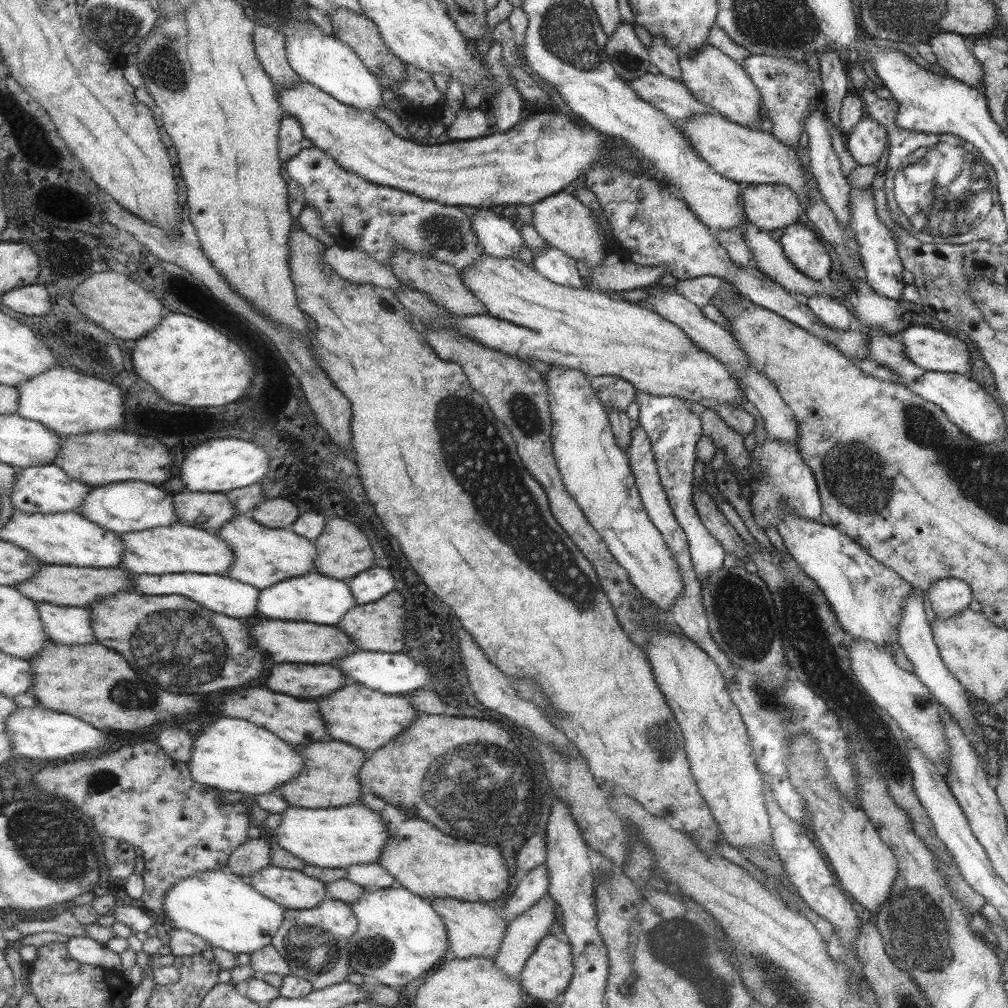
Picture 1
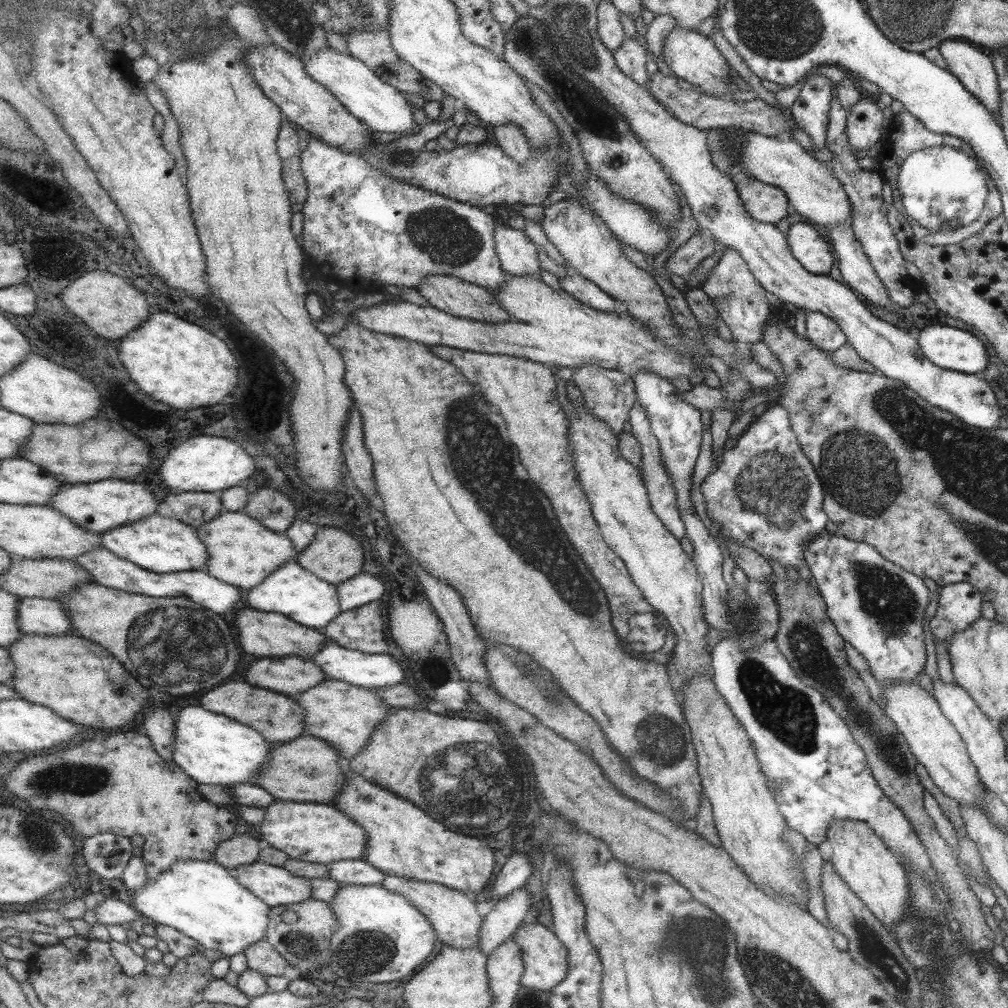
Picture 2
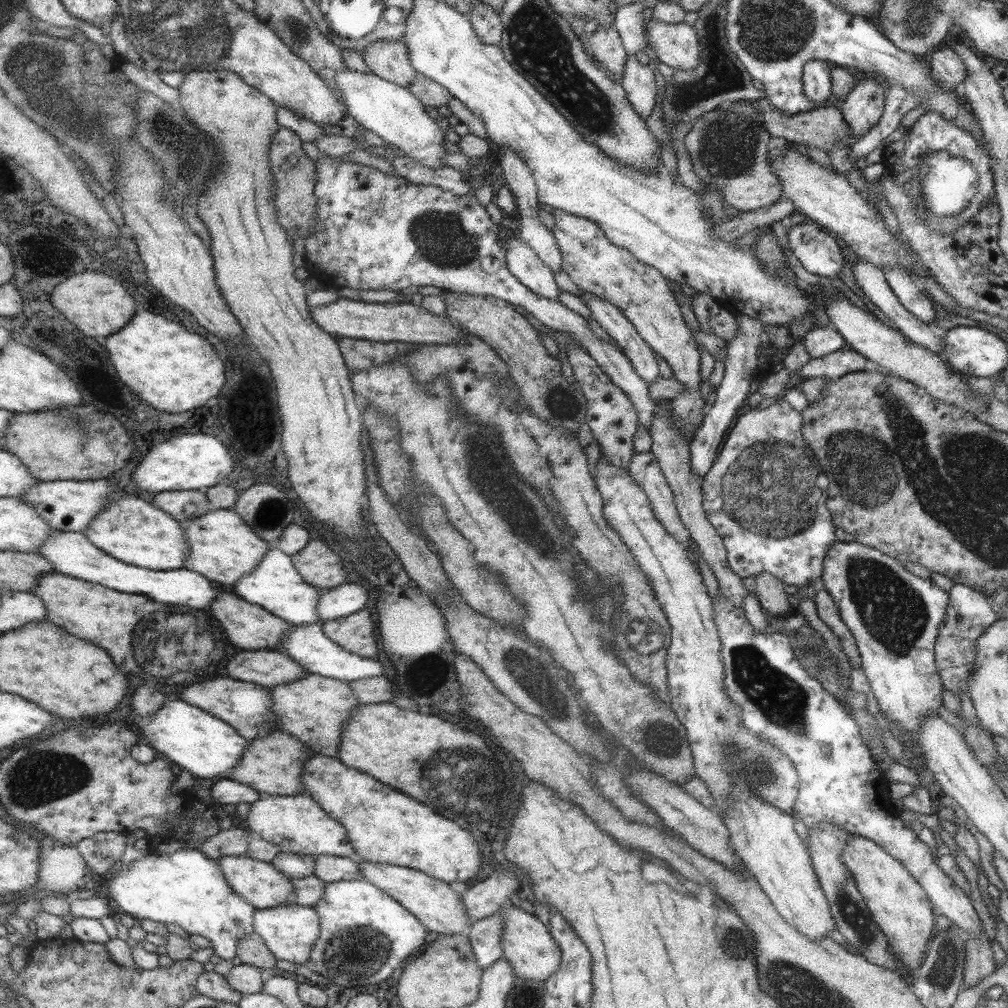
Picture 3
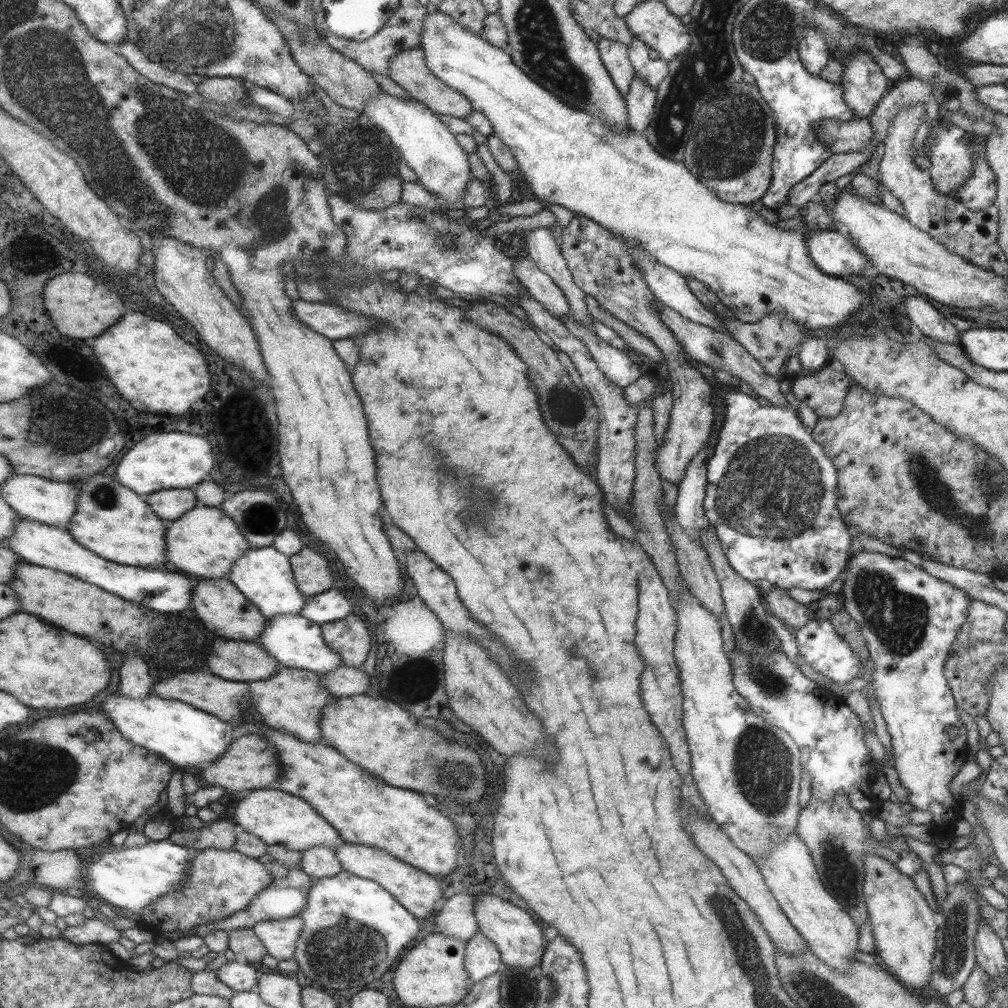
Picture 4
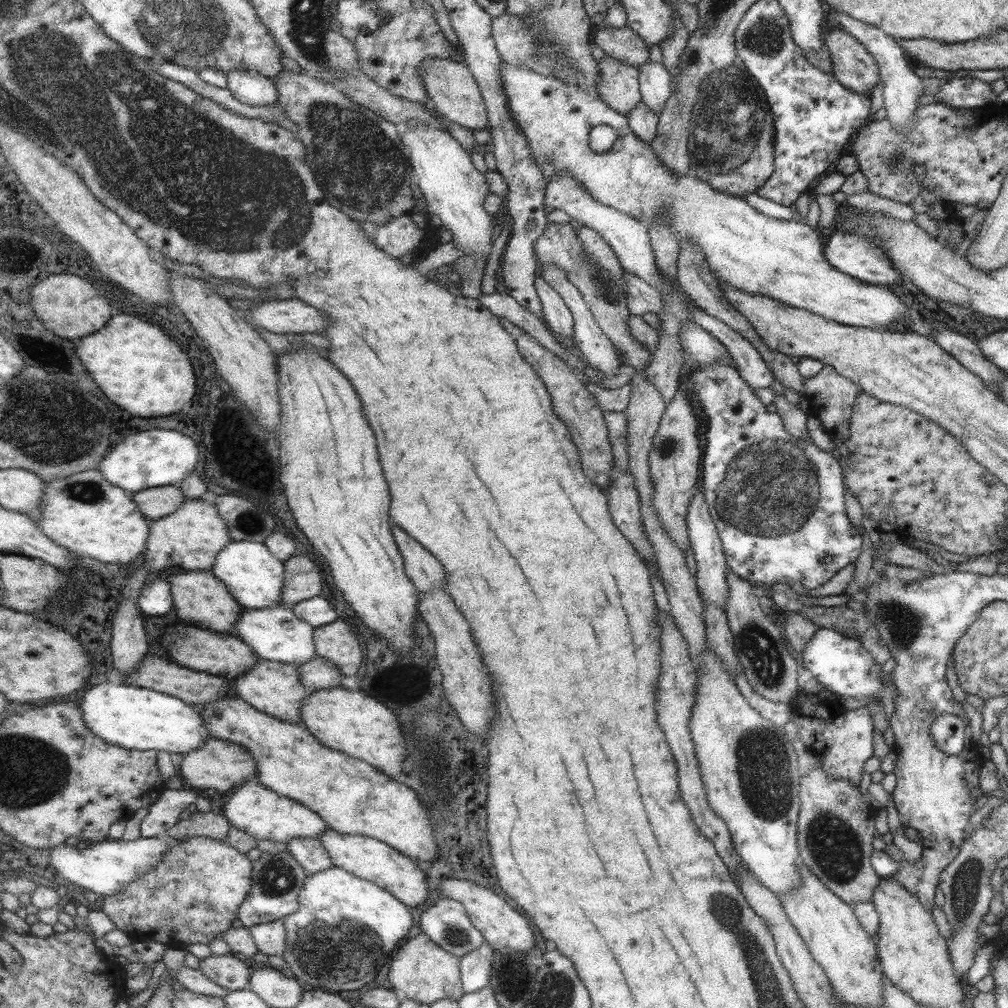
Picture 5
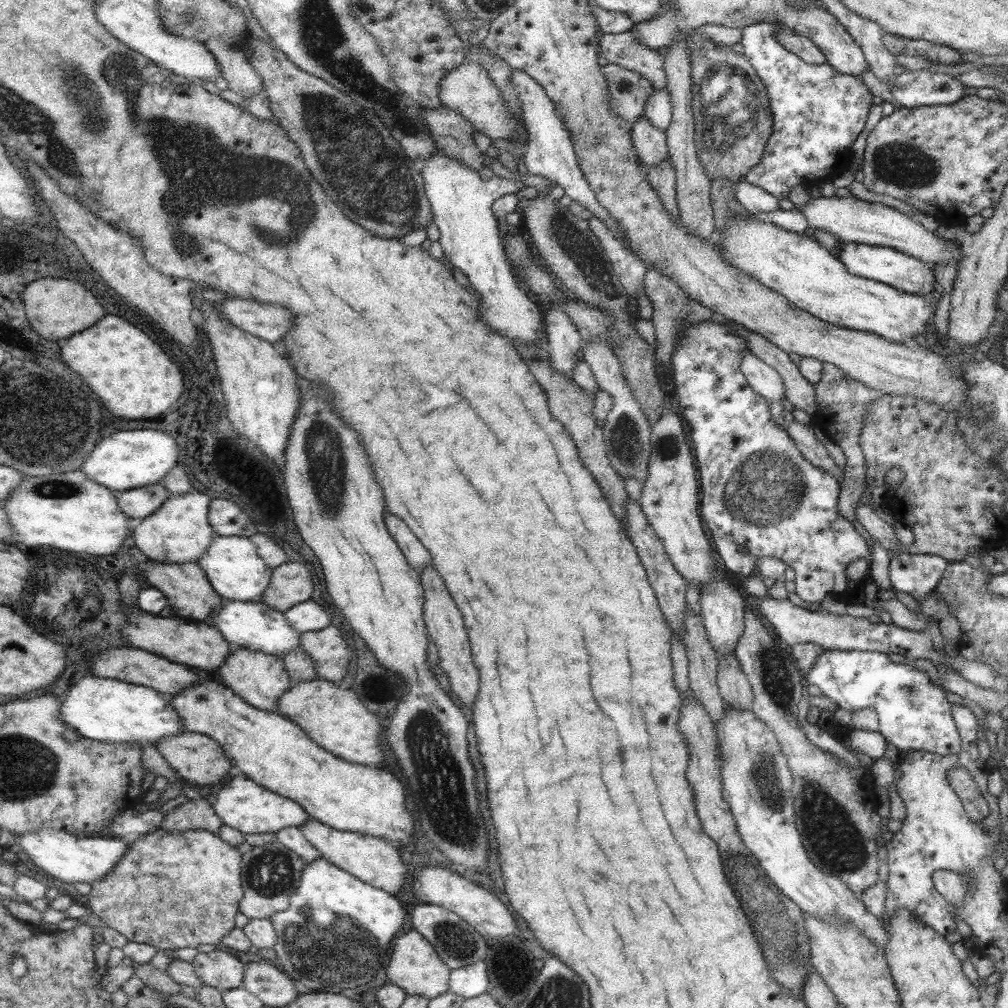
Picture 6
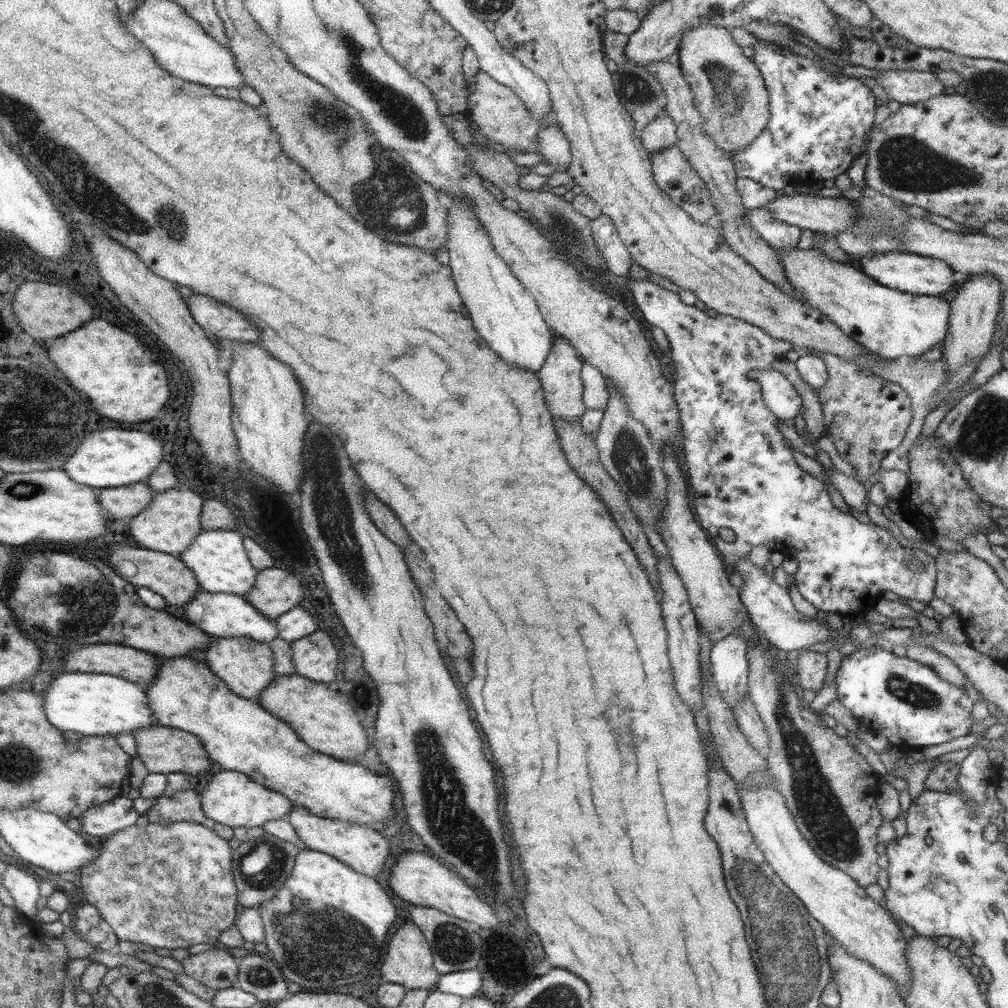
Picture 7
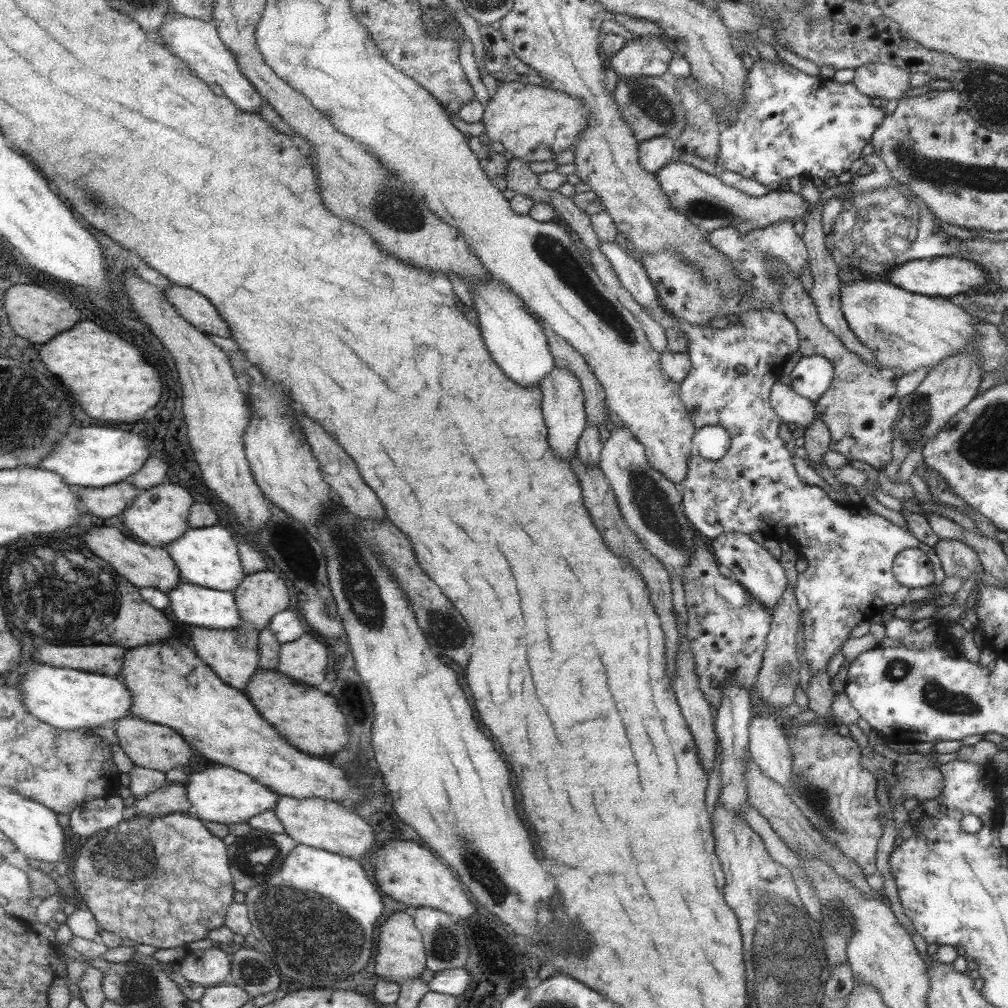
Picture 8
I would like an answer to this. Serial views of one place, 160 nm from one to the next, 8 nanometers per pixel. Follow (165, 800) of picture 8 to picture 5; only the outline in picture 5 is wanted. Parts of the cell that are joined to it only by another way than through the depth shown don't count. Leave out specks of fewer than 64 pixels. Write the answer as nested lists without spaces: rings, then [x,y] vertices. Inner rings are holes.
[[[193,810],[193,815],[180,821],[167,833],[167,838],[174,842],[183,842],[195,837],[208,837],[215,841],[227,841],[233,826],[228,818],[219,814],[198,812]]]

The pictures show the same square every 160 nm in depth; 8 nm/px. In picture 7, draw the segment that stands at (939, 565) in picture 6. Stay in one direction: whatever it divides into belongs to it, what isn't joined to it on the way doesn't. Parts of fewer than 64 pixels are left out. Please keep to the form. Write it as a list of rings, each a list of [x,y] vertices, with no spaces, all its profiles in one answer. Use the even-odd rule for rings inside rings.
[[[629,274],[625,276],[627,278],[627,288],[633,296],[633,300],[637,306],[637,314],[642,315],[642,319],[647,321],[649,325],[659,328],[669,341],[669,355],[670,361],[675,363],[672,370],[673,392],[676,395],[677,408],[680,409],[680,422],[681,422],[681,450],[682,460],[685,463],[685,472],[688,474],[688,483],[690,487],[693,487],[693,508],[697,515],[697,520],[700,520],[700,524],[704,527],[705,532],[709,533],[712,538],[713,544],[716,545],[717,550],[721,552],[721,556],[724,557],[725,563],[730,566],[739,559],[739,556],[748,556],[748,552],[754,546],[765,546],[770,552],[780,552],[784,559],[793,559],[799,564],[798,570],[793,574],[793,580],[797,587],[797,592],[805,599],[809,604],[812,604],[816,610],[822,610],[823,612],[833,612],[843,616],[843,614],[855,614],[855,616],[866,613],[868,610],[874,608],[874,604],[882,596],[882,592],[893,592],[901,598],[909,598],[909,600],[917,600],[917,602],[929,602],[934,596],[935,584],[936,584],[936,560],[932,556],[927,555],[919,549],[911,549],[907,542],[903,542],[896,533],[887,533],[885,527],[877,525],[872,522],[872,525],[863,526],[863,523],[859,524],[857,520],[851,518],[851,514],[843,514],[839,510],[835,510],[829,502],[829,496],[827,496],[827,490],[825,490],[825,484],[809,474],[805,474],[793,460],[791,456],[791,450],[789,450],[790,444],[787,444],[787,440],[783,440],[783,436],[779,433],[777,418],[771,411],[765,406],[761,399],[761,391],[759,389],[760,384],[756,383],[752,379],[745,377],[745,373],[749,370],[763,370],[767,369],[777,360],[777,358],[783,358],[785,353],[791,351],[793,345],[791,343],[785,343],[781,340],[773,340],[773,337],[765,334],[764,330],[757,328],[755,325],[749,325],[748,322],[741,321],[736,317],[713,315],[708,312],[697,310],[693,305],[687,306],[683,304],[677,295],[655,286],[652,282],[646,280],[643,281],[631,281]],[[719,528],[729,528],[733,531],[735,540],[731,543],[723,541],[717,535]],[[907,559],[917,559],[921,563],[921,568],[916,571],[907,570]]]

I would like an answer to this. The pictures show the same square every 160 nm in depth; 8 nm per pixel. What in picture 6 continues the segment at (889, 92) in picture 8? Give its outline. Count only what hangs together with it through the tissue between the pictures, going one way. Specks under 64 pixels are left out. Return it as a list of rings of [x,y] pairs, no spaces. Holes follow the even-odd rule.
[[[927,68],[901,72],[895,76],[890,92],[907,108],[953,104],[966,96],[961,82],[945,74],[933,74]]]

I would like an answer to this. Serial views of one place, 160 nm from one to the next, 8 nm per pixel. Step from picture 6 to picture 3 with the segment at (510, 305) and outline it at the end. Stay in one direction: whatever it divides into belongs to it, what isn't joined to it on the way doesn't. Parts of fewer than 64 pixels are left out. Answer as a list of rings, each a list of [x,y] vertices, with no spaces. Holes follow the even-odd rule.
[[[343,69],[337,73],[337,85],[344,94],[348,112],[365,129],[374,132],[383,141],[391,143],[410,157],[432,169],[443,168],[441,158],[447,153],[443,148],[443,131],[425,112],[425,104],[408,88],[389,82],[374,73]]]

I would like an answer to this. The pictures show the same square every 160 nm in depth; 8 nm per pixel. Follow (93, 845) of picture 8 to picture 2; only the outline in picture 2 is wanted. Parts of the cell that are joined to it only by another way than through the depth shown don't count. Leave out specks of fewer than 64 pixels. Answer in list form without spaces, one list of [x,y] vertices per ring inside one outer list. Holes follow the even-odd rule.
[[[259,860],[239,866],[232,873],[242,885],[271,908],[305,903],[313,899],[311,880],[294,875],[285,867],[265,864]]]

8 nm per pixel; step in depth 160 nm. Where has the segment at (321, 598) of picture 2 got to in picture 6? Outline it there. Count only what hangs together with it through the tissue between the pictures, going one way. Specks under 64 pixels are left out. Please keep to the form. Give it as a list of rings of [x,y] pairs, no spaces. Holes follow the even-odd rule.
[[[216,535],[214,543],[199,564],[208,574],[216,591],[225,599],[241,602],[263,600],[265,592],[272,584],[274,569],[261,556],[257,545],[249,537]]]

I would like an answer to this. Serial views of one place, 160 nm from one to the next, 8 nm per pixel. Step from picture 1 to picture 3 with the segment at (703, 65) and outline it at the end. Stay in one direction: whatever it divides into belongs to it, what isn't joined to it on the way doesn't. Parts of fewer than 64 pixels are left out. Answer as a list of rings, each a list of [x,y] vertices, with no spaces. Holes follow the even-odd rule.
[[[651,17],[646,30],[649,46],[662,66],[693,70],[700,64],[700,41],[692,26],[686,23],[663,24]]]

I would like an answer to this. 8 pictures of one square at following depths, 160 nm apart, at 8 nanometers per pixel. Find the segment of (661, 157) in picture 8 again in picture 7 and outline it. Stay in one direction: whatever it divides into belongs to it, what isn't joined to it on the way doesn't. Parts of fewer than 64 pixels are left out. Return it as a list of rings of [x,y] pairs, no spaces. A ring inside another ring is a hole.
[[[663,111],[648,122],[647,126],[638,132],[638,135],[644,148],[651,154],[660,148],[675,144],[676,126],[666,111]]]

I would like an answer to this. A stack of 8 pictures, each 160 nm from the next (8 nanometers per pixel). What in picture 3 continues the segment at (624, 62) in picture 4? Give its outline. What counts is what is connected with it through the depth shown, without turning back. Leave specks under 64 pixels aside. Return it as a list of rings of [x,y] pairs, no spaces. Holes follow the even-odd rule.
[[[613,23],[597,26],[588,39],[588,49],[605,70],[622,77],[627,53]]]

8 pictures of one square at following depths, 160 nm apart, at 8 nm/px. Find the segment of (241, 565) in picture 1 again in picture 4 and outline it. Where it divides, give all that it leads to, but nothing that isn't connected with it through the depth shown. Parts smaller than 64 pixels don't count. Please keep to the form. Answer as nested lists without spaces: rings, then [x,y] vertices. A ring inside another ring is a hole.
[[[197,506],[173,522],[168,538],[169,566],[181,568],[179,572],[188,576],[229,579],[236,562],[253,547],[241,532],[240,524],[222,508]]]

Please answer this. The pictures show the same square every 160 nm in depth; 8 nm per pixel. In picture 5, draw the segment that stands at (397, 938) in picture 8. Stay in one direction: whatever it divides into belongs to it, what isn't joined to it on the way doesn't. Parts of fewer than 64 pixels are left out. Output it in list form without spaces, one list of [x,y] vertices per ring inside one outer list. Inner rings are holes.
[[[421,932],[409,944],[398,949],[389,972],[389,981],[402,998],[415,1002],[432,1005],[443,999],[460,1001],[467,993],[462,981],[461,959]]]

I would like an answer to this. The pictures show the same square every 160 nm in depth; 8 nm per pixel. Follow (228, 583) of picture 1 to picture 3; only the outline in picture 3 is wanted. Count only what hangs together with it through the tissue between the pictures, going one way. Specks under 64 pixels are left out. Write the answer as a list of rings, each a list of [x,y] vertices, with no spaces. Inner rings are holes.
[[[54,532],[44,546],[40,548],[39,555],[43,555],[54,564],[57,573],[71,576],[75,579],[102,584],[117,592],[134,593],[149,596],[163,604],[185,604],[193,608],[207,608],[212,606],[219,598],[219,588],[206,576],[192,570],[153,571],[152,569],[140,568],[137,565],[127,564],[125,561],[117,560],[102,548],[99,548],[85,532]]]

